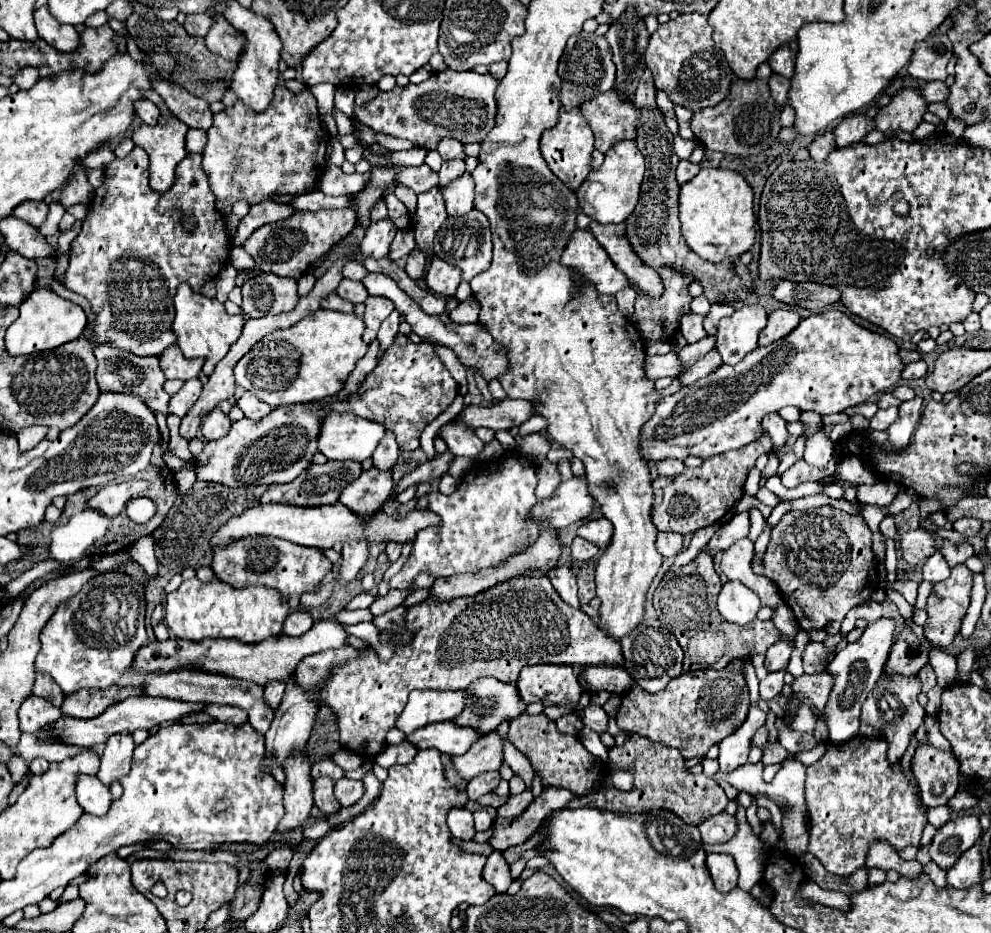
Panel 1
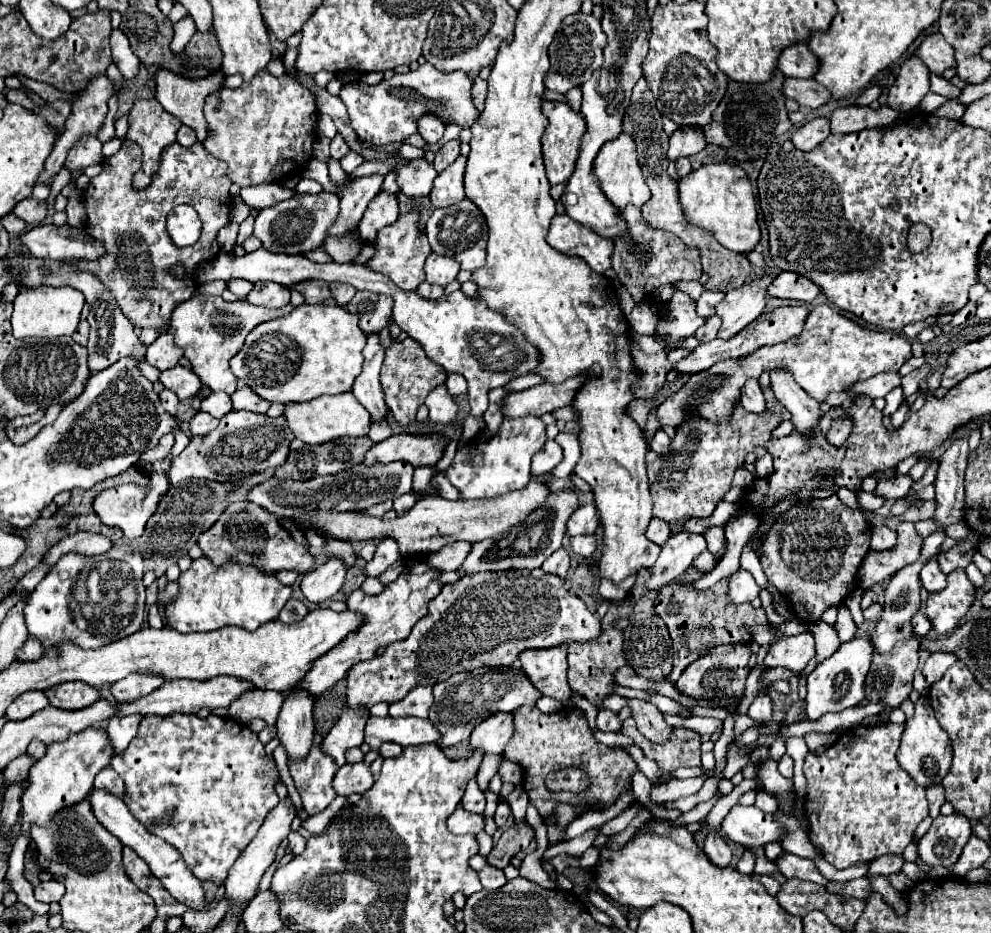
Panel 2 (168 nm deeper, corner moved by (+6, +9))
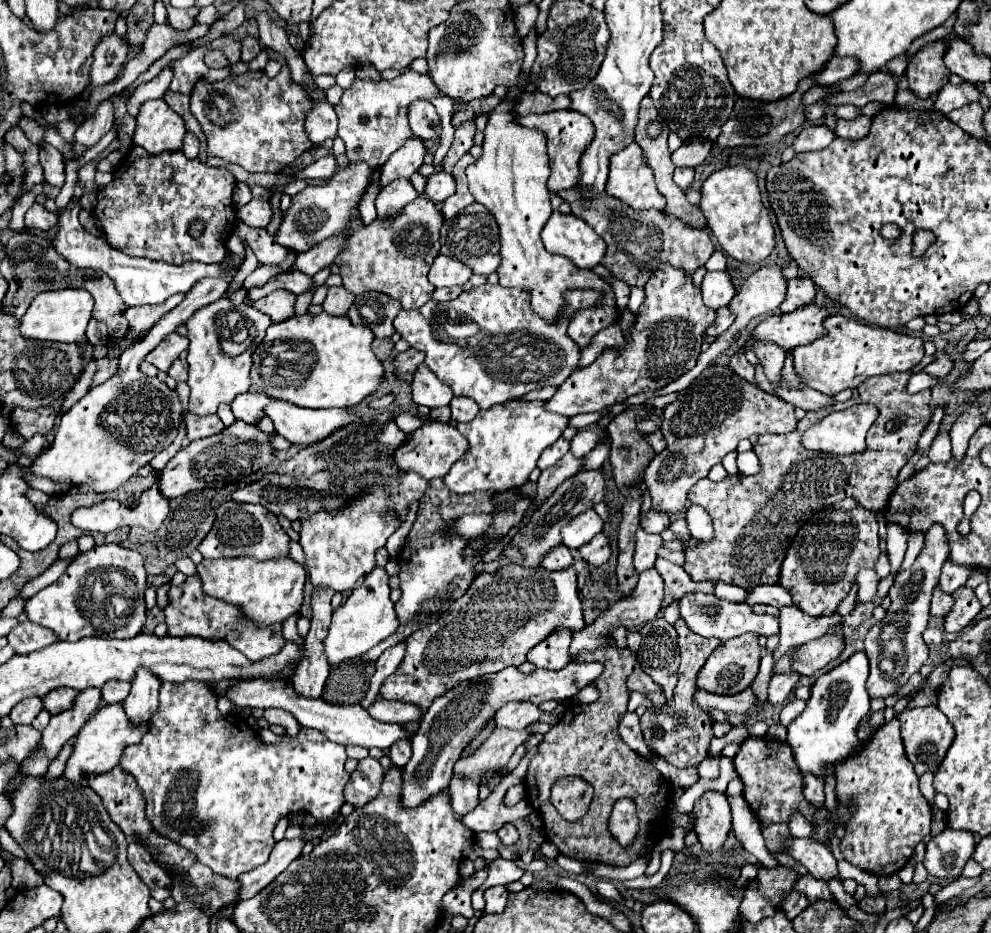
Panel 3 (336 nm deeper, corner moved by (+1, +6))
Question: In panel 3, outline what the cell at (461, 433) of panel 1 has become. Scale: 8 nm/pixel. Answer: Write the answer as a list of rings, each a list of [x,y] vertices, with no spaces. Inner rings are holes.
[[[422,364],[418,368],[418,372],[414,374],[414,384],[412,384],[412,398],[416,404],[424,404],[430,410],[434,408],[442,408],[448,406],[450,400],[454,398],[454,394],[450,392],[450,388],[446,388],[446,384],[442,384],[428,368],[426,364]]]

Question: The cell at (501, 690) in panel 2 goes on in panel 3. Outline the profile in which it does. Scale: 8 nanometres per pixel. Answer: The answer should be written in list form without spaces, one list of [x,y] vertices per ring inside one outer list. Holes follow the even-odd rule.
[[[570,662],[558,672],[534,670],[530,674],[518,668],[504,668],[502,672],[464,680],[446,694],[438,696],[424,718],[420,720],[418,732],[412,736],[412,758],[404,766],[404,806],[418,806],[428,796],[446,788],[452,778],[452,768],[460,758],[462,750],[474,740],[474,736],[494,718],[498,708],[508,702],[532,702],[542,704],[546,700],[566,700],[576,696],[584,686],[598,678],[602,664],[574,664]]]

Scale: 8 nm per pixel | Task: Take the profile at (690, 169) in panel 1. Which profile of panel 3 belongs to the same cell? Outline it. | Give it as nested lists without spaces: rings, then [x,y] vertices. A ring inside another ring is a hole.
[[[676,168],[676,172],[674,172],[674,182],[676,182],[682,190],[686,190],[686,188],[692,184],[692,180],[694,180],[694,168]]]

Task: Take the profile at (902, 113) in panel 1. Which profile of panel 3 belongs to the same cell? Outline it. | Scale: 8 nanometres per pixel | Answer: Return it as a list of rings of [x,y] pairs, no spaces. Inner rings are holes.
[[[934,42],[934,44],[924,46],[910,60],[910,64],[906,68],[908,88],[918,98],[930,98],[932,94],[936,94],[948,82],[950,72],[948,72],[948,68],[942,62],[944,50],[946,50],[944,42]]]

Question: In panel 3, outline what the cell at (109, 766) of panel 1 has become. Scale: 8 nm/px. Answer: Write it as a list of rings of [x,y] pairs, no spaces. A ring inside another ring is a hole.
[[[138,668],[138,676],[132,682],[130,696],[122,702],[128,720],[134,726],[146,724],[154,712],[158,710],[158,694],[160,694],[160,680],[154,680],[146,668]]]

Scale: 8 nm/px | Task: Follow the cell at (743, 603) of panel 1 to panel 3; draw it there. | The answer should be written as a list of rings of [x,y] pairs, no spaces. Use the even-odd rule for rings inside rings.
[[[758,584],[758,586],[748,590],[746,604],[754,606],[754,604],[760,604],[760,602],[772,604],[776,608],[782,608],[786,604],[792,604],[792,596],[790,596],[790,592],[786,592],[778,584]]]

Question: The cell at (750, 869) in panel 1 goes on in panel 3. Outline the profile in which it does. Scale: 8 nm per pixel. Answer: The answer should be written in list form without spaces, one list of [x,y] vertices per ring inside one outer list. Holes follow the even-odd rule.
[[[707,755],[706,760],[698,766],[700,778],[708,778],[708,780],[716,780],[719,776],[719,758],[720,755],[711,757]]]

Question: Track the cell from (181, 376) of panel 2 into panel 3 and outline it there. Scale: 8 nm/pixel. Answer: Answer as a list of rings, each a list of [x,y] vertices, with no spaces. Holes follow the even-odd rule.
[[[178,358],[170,370],[168,370],[168,376],[172,376],[176,382],[186,382],[188,380],[188,362],[184,358]]]

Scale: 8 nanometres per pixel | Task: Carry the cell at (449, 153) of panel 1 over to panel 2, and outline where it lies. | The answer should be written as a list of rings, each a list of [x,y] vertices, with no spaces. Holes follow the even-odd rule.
[[[425,115],[425,117],[419,117],[417,119],[417,125],[419,125],[419,135],[427,141],[427,143],[437,143],[445,131],[445,125],[433,117],[433,115]]]

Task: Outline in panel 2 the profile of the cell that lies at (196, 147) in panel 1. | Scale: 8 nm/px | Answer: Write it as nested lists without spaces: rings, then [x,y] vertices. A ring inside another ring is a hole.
[[[183,125],[183,127],[177,131],[177,143],[181,143],[183,147],[191,147],[195,141],[197,141],[197,137],[195,137],[193,129],[189,129],[189,127]]]

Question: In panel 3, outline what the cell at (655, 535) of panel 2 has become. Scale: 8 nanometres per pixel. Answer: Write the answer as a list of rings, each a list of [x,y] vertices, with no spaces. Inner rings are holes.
[[[648,512],[642,518],[642,528],[650,534],[662,534],[670,526],[670,516],[660,514],[660,512]]]

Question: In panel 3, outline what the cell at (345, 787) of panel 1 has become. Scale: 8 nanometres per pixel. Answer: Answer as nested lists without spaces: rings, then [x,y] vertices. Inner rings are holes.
[[[364,758],[358,762],[356,770],[350,774],[350,782],[344,788],[346,802],[352,806],[362,806],[370,800],[374,800],[380,792],[380,784],[384,778],[384,770],[378,760],[374,758]]]

